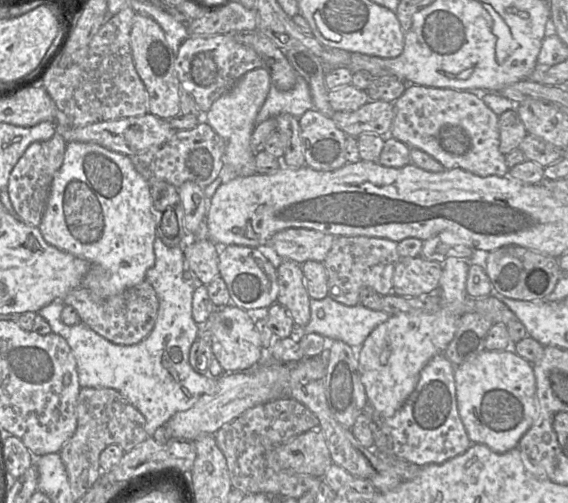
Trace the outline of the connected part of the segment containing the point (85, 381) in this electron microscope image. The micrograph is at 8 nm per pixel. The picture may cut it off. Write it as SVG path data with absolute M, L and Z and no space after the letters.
M159 237L154 241L155 264L146 272L146 280L154 288L159 308L152 331L142 341L133 345L115 344L102 337L83 322L66 325L61 320L61 312L65 306L62 301L54 301L37 313L50 325L51 331L62 336L70 346L76 360L79 384L83 388L112 388L126 397L145 417L145 430L152 437L155 430L164 426L177 412L189 409L203 395L211 395L218 391L216 378L206 377L196 372L189 363L191 345L198 339L198 324L192 317L192 298L194 285L192 280L184 279L184 271L189 270L183 254L183 247L167 247Z

